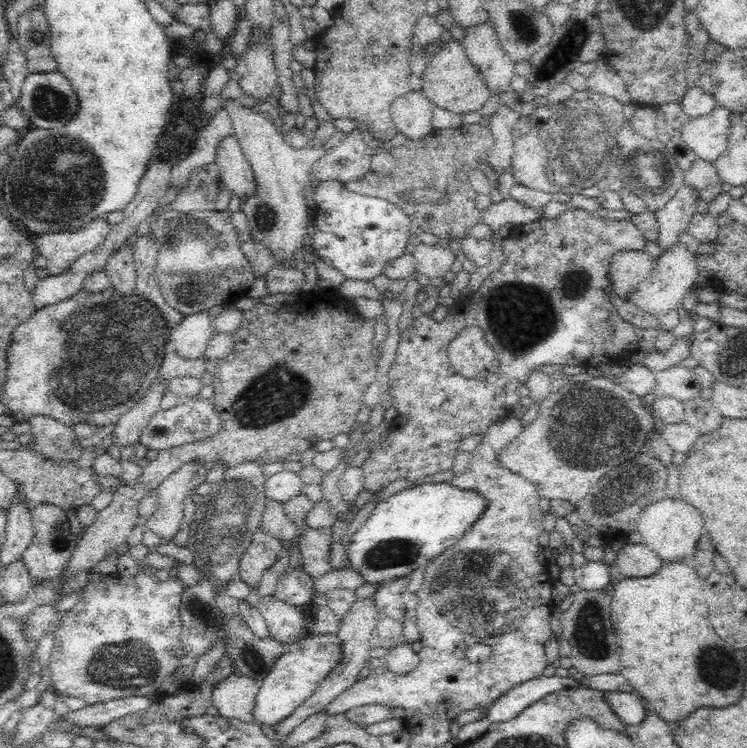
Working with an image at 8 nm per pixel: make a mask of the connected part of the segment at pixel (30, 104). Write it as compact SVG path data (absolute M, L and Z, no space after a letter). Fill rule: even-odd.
M58 71L28 73L23 80L19 99L15 103L34 129L55 129L64 126L76 114L78 99L68 79Z

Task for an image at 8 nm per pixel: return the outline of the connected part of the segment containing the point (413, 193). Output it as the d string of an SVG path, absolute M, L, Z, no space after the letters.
M478 123L461 124L452 129L433 129L424 138L406 139L404 144L389 150L395 160L395 167L388 176L364 176L344 185L348 191L383 198L402 209L412 222L412 235L418 237L430 233L443 243L463 238L481 222L483 216L476 208L476 191L468 181L468 172L487 162L488 149L494 143L490 129Z

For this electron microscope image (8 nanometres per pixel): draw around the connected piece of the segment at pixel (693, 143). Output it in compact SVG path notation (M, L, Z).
M716 105L709 113L690 119L682 128L682 140L692 149L697 158L714 163L727 148L728 134L730 134L731 110L725 106Z

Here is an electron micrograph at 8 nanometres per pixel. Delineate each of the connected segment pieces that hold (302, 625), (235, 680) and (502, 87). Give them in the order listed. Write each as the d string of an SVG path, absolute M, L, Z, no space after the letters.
M273 594L262 597L257 608L267 624L269 636L280 644L288 647L305 635L307 624L300 608L274 598Z
M234 672L230 677L222 680L213 691L213 705L218 709L223 718L236 718L240 721L255 723L253 716L255 701L260 691L260 683L246 676L238 675Z
M488 22L467 29L461 45L491 94L511 90L515 62L503 51L495 30Z

